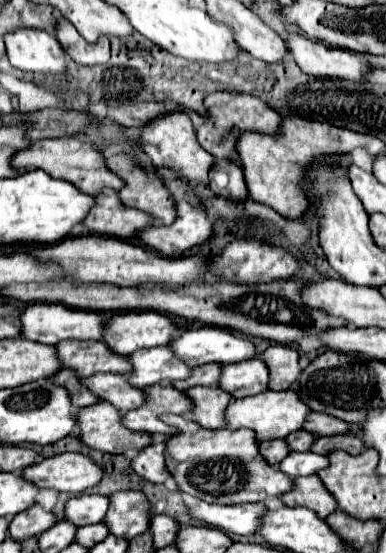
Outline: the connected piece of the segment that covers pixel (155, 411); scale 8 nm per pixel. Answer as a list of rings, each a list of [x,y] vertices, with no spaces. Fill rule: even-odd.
[[[160,382],[154,386],[144,386],[144,404],[136,410],[124,414],[122,422],[130,430],[148,434],[170,434],[170,426],[160,422],[160,414],[186,414],[190,412],[190,400],[178,392],[170,382]]]

